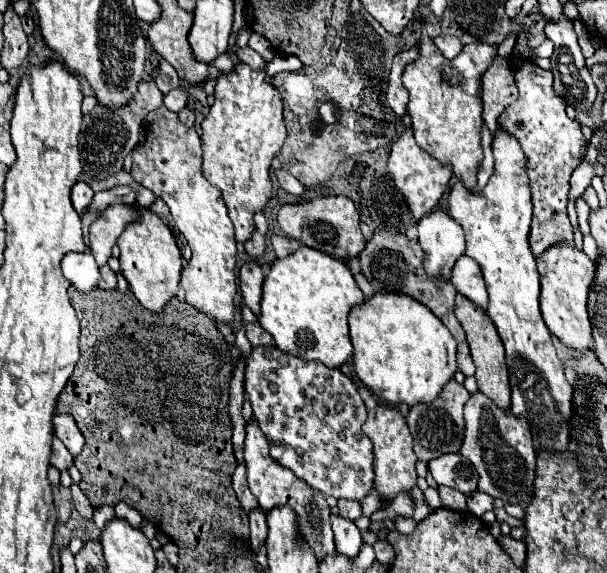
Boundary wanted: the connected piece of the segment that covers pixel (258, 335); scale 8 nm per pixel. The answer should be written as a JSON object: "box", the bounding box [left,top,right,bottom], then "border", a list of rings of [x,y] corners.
{"box":[240,304,272,346],"border":[[[244,304],[240,308],[242,308],[242,322],[244,322],[244,328],[246,328],[246,338],[250,340],[250,344],[252,346],[272,344],[272,336],[258,324],[258,318],[250,312],[250,308],[246,308]]]}

